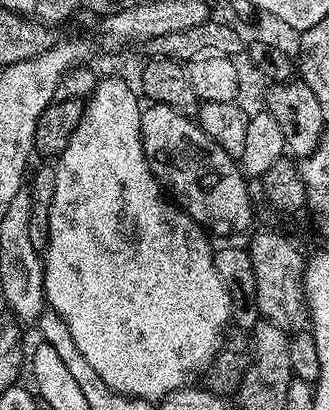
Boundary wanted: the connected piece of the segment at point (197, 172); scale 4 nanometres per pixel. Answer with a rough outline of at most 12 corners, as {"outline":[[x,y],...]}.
{"outline":[[141,110],[157,182],[206,233],[254,228],[250,182],[192,116]]}

